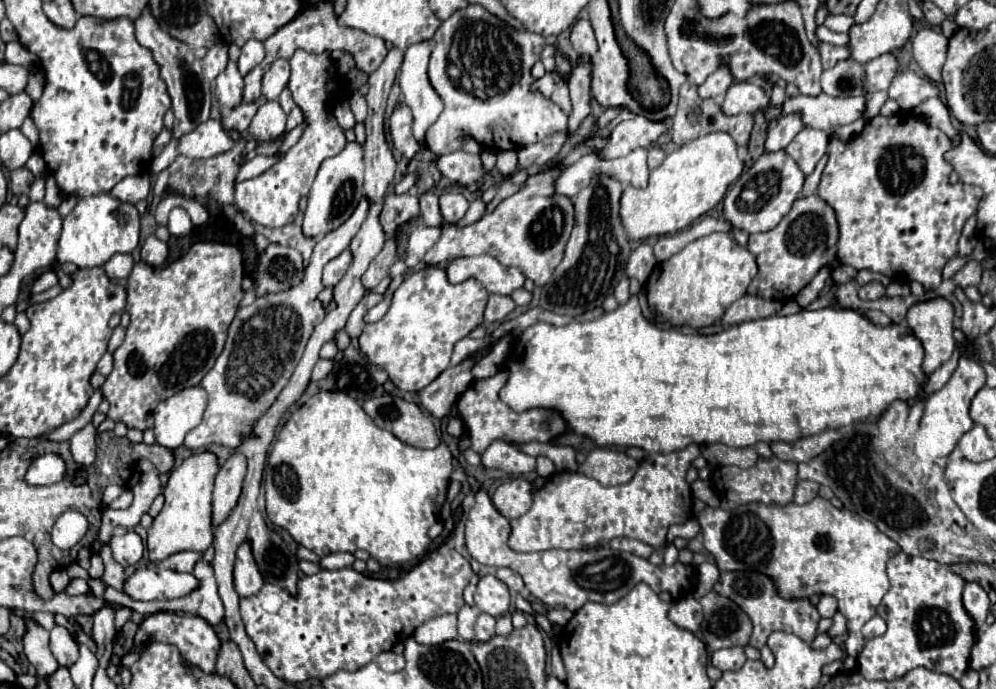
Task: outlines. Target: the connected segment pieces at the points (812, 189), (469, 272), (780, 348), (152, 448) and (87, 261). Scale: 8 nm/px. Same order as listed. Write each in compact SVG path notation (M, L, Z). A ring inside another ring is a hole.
M826 154L817 163L814 172L808 177L806 177L804 186L801 192L803 197L807 197L816 192L822 176L823 169L825 168L827 161L828 161L828 155Z
M491 255L453 259L447 265L447 277L451 283L461 283L473 277L481 281L489 293L499 295L511 295L525 283L525 275L517 267L503 267Z
M631 295L631 299L621 307L617 307L611 313L603 313L595 321L587 323L569 323L563 327L555 327L549 323L537 323L529 329L525 329L515 345L517 357L521 359L509 363L509 381L501 389L501 401L513 407L513 411L525 411L531 407L547 407L547 409L557 409L569 423L569 427L579 433L591 437L597 445L601 447L641 447L649 453L673 453L679 449L685 449L689 443L705 445L705 443L723 443L727 447L751 447L757 441L773 443L773 441L787 441L795 443L803 437L817 435L827 429L839 429L845 425L851 425L853 421L867 421L869 417L881 417L885 409L901 399L901 401L911 401L919 395L921 387L927 383L927 375L923 371L923 345L921 341L905 327L897 323L889 323L885 327L879 327L859 315L853 309L817 309L817 311L801 311L797 315L771 315L767 319L755 319L755 321L745 321L739 325L733 325L729 329L723 329L713 335L683 335L679 331L661 331L649 323L639 309L637 297Z
M153 443L149 445L149 461L157 467L159 473L169 473L173 469L173 463L175 463L175 457L169 449Z
M109 193L81 199L63 219L63 233L57 247L59 263L75 263L79 269L105 265L115 253L131 253L139 245L141 215L133 203L121 203Z

